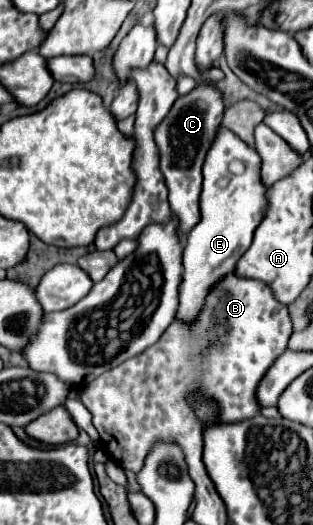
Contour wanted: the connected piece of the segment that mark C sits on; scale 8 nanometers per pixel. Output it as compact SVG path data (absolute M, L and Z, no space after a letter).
M198 83L196 89L184 97L178 97L166 119L158 125L154 137L160 149L160 169L168 187L168 201L174 217L178 219L180 239L200 221L198 199L202 191L202 163L208 153L208 147L216 135L216 129L222 123L224 103L222 93L210 83Z

